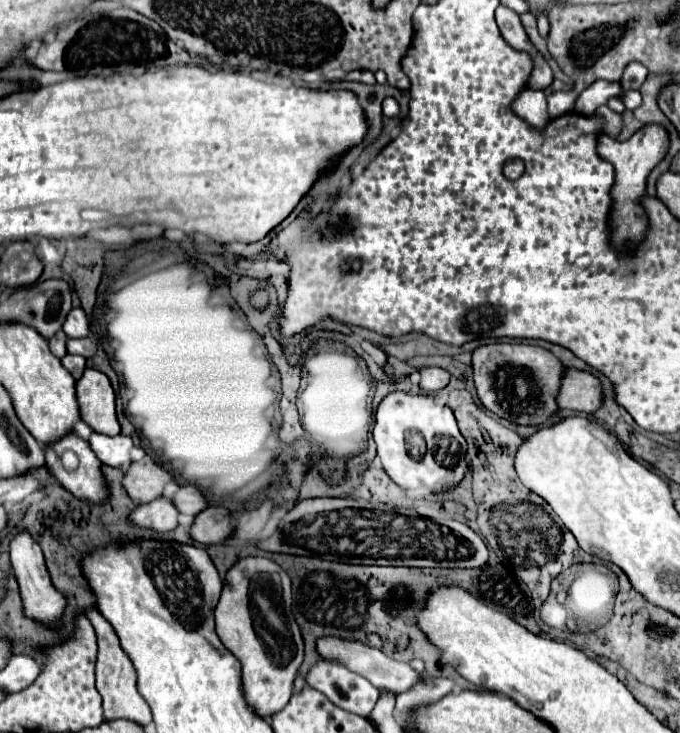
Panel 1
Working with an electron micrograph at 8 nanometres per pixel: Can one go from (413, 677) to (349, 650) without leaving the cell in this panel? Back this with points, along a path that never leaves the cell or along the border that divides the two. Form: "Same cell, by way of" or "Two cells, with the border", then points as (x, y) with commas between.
Same cell, by way of (381, 664)

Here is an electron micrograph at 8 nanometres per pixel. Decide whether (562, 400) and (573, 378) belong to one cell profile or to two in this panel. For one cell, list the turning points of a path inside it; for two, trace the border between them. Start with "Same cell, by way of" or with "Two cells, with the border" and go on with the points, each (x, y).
Same cell, by way of (571, 389)

